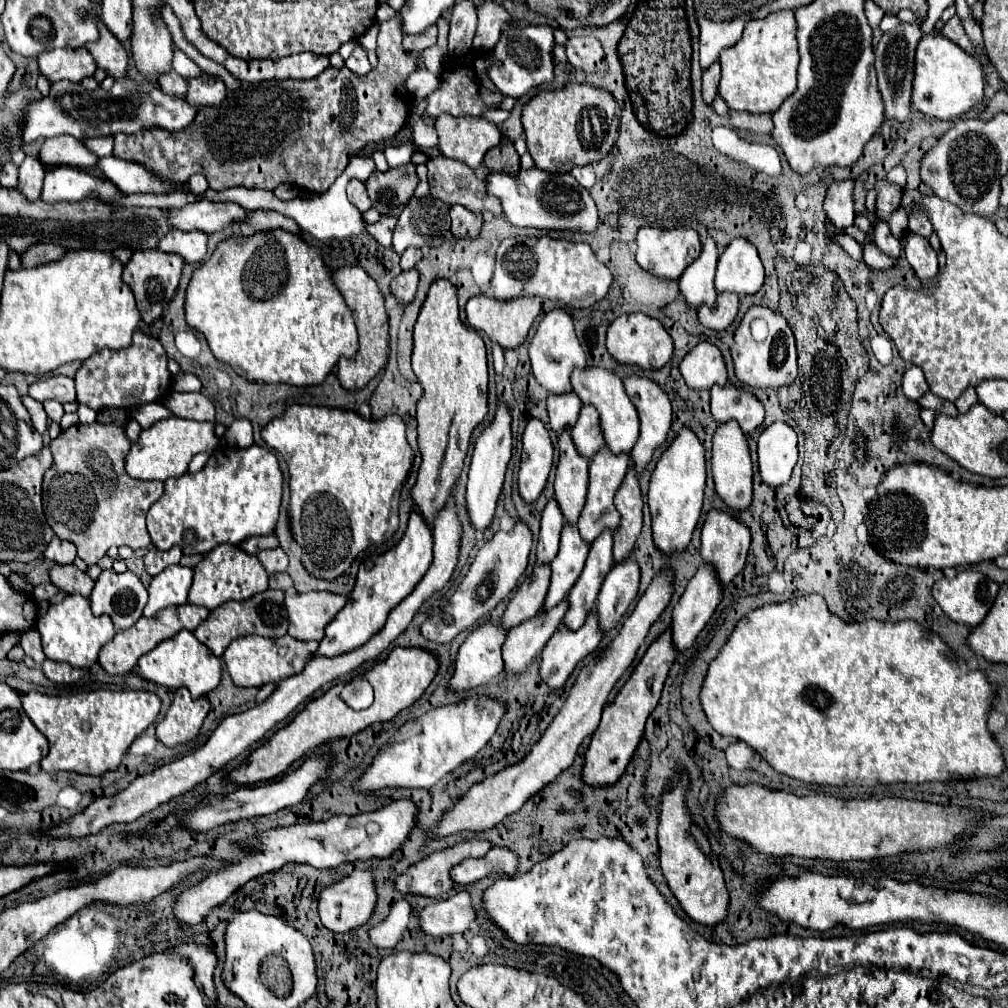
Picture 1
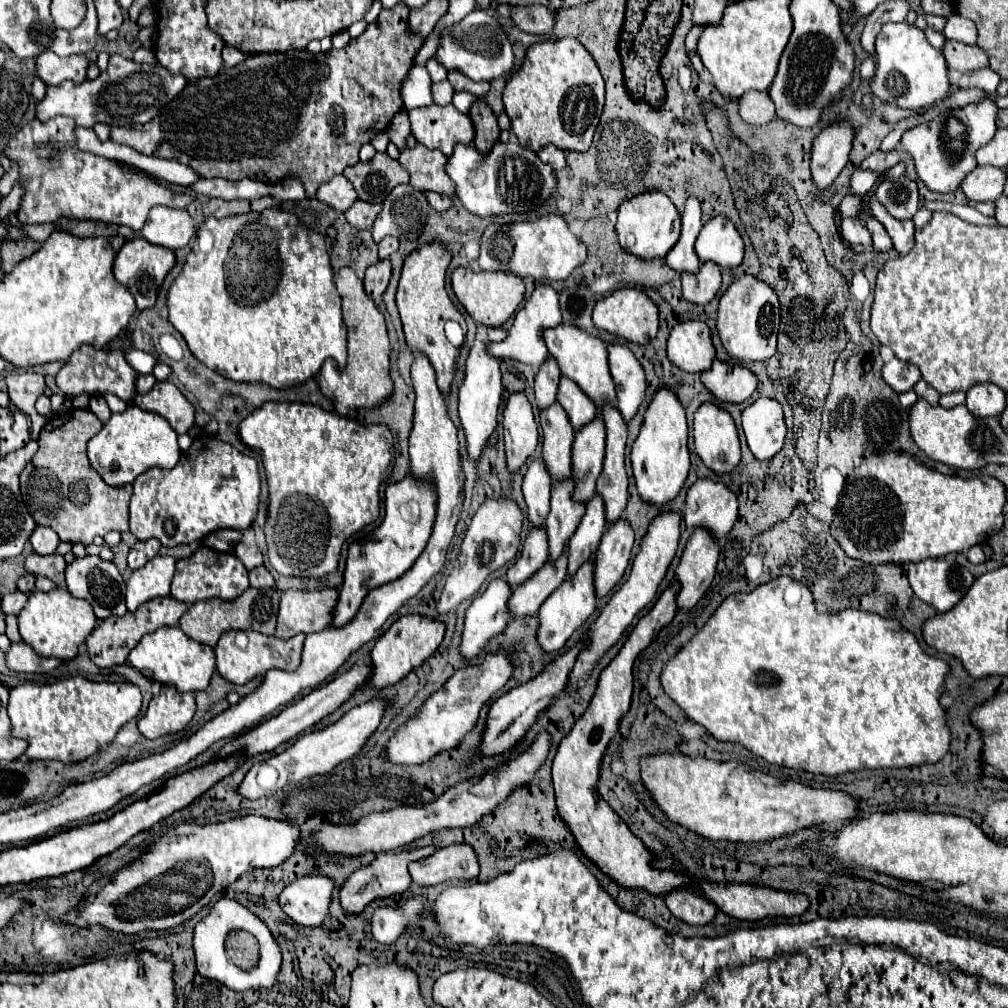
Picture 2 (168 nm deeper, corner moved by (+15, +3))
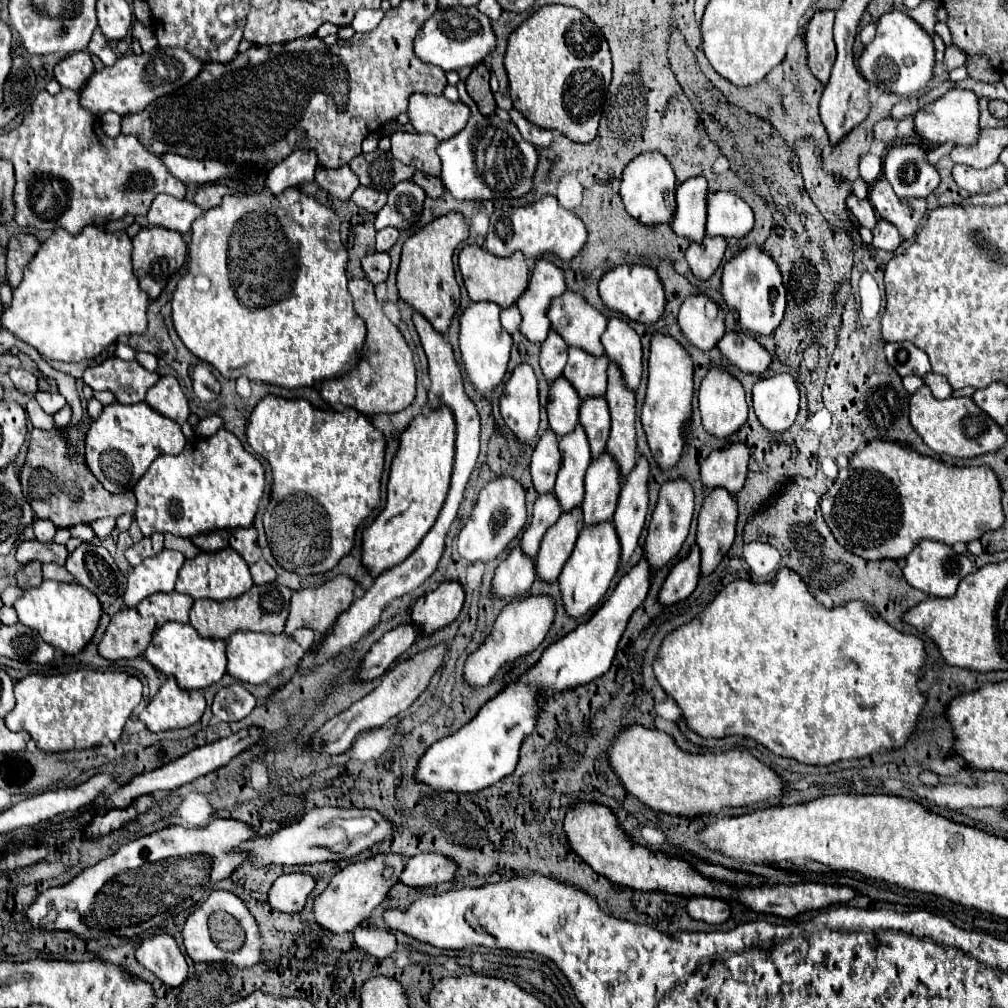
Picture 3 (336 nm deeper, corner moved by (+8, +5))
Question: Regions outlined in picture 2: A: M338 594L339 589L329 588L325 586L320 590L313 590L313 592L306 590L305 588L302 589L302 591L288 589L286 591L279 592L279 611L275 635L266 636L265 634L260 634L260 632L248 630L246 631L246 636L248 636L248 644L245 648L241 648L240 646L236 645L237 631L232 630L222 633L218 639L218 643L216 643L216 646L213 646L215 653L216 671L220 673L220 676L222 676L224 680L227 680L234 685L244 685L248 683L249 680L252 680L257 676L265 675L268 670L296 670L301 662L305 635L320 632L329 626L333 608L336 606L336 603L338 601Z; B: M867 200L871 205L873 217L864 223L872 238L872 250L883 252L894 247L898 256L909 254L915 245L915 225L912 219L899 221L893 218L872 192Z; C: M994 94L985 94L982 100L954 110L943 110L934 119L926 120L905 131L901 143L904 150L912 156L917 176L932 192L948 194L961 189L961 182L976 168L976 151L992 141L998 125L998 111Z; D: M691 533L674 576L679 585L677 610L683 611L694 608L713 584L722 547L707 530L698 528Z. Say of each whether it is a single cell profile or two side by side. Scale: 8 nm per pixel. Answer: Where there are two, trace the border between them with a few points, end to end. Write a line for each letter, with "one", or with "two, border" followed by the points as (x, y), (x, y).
A: two, border (275, 634), (281, 639), (291, 637), (295, 633), (302, 633), (304, 635)
B: two, border (872, 217), (881, 224), (889, 235), (893, 246)
C: one
D: one

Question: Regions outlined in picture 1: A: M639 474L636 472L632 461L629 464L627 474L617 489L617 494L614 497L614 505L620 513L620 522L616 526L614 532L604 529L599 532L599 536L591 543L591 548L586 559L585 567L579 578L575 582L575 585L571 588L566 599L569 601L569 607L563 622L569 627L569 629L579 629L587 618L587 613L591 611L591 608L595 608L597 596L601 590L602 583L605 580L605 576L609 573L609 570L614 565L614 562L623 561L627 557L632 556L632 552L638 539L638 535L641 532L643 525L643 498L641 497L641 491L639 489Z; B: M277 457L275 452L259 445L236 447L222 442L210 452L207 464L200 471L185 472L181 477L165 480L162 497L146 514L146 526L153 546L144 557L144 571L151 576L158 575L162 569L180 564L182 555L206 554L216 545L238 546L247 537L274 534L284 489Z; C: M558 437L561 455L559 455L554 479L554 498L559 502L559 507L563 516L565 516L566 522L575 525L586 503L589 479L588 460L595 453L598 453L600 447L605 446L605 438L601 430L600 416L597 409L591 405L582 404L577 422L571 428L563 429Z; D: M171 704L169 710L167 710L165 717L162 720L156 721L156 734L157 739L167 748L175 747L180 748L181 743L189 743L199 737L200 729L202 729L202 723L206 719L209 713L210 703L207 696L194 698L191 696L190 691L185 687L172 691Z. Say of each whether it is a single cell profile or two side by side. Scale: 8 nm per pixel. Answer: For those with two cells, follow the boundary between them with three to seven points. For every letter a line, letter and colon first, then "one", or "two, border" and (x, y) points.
A: two, border (613, 532), (611, 551), (614, 561)
B: two, border (153, 546), (166, 550), (176, 544), (182, 554)
C: two, border (570, 428), (570, 437), (575, 447), (587, 460)
D: one

